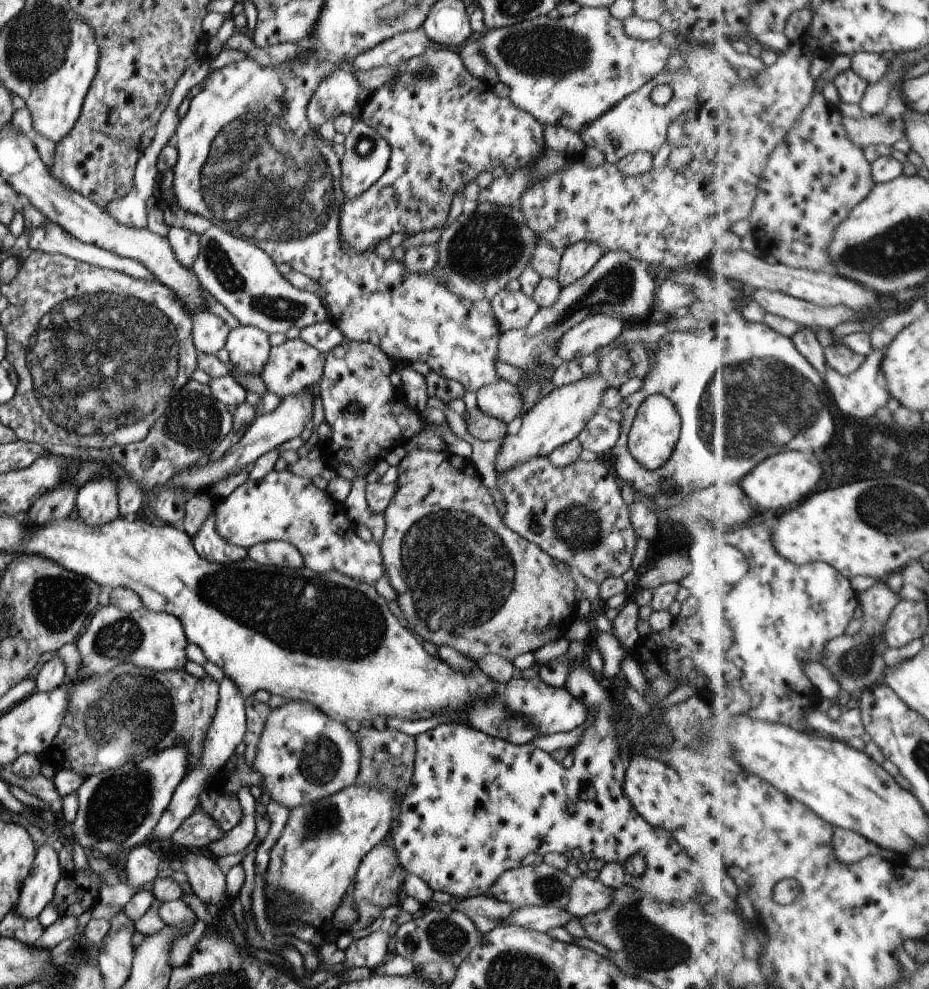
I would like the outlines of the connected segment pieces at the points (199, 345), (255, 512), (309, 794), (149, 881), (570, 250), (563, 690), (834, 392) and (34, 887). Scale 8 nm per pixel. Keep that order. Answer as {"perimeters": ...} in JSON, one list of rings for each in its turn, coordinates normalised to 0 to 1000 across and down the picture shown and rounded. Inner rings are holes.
{"perimeters":[[[[224,313],[215,314],[209,320],[206,337],[212,356],[233,359],[242,352],[244,340],[249,332],[241,324]]],[[[309,473],[301,477],[293,475],[278,485],[270,485],[267,482],[265,487],[235,508],[231,514],[231,535],[243,548],[253,550],[255,553],[263,553],[265,556],[288,547],[311,548],[323,557],[327,573],[346,579],[366,577],[386,589],[403,593],[414,579],[410,551],[403,545],[390,546],[383,541],[381,534],[375,534],[368,514],[369,512],[362,508],[355,498],[341,493],[335,483],[320,481]]],[[[311,708],[307,714],[292,718],[280,748],[271,778],[284,786],[282,801],[290,801],[292,809],[308,815],[312,820],[323,814],[342,810],[365,802],[369,797],[381,795],[388,775],[388,757],[382,742],[362,727],[329,709]]],[[[165,854],[142,856],[135,870],[135,891],[144,899],[163,897],[170,888],[170,874],[173,869]]],[[[624,244],[610,249],[604,255],[604,266],[600,283],[607,289],[626,281],[654,253],[638,245]]],[[[578,681],[576,686],[563,687],[555,683],[545,693],[545,700],[541,702],[549,716],[558,722],[566,722],[574,733],[580,736],[580,742],[596,742],[597,740],[614,740],[622,736],[634,726],[633,715],[609,695],[598,696],[588,692]]],[[[941,353],[940,357],[933,360],[928,372],[917,380],[909,380],[891,368],[891,374],[887,377],[887,383],[889,384],[891,395],[897,400],[898,406],[906,413],[906,417],[913,417],[915,421],[932,423],[945,419],[945,413],[956,411],[956,406],[961,400],[950,386],[949,376],[953,358],[954,355]]],[[[48,849],[46,854],[40,859],[16,915],[16,922],[24,930],[39,928],[53,915],[64,890],[69,886],[62,862],[56,858],[56,853],[51,853]]]]}

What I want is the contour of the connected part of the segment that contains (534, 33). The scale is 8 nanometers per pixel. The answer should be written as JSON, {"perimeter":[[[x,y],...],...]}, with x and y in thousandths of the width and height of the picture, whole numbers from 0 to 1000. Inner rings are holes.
{"perimeter":[[[625,6],[622,12],[609,17],[598,14],[583,15],[574,18],[573,20],[559,22],[551,26],[523,30],[520,34],[510,38],[510,43],[517,49],[517,53],[522,57],[526,66],[530,66],[531,70],[535,71],[538,83],[548,87],[549,101],[551,101],[559,110],[569,113],[581,125],[605,128],[619,134],[623,134],[632,125],[639,123],[651,113],[654,113],[659,108],[662,108],[671,99],[689,91],[696,83],[700,83],[704,78],[707,78],[716,71],[719,59],[721,59],[721,56],[724,55],[726,52],[720,47],[713,44],[709,39],[692,41],[680,38],[677,34],[674,34],[671,22],[661,18],[654,9],[633,6]]]}

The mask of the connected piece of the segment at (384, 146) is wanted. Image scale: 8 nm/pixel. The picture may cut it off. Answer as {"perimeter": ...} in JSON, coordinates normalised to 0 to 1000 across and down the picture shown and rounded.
{"perimeter":[[[390,121],[385,122],[371,138],[370,146],[371,154],[366,161],[367,191],[371,203],[376,203],[388,198],[409,180],[417,169],[421,152],[418,145],[406,134],[406,131],[396,127]]]}

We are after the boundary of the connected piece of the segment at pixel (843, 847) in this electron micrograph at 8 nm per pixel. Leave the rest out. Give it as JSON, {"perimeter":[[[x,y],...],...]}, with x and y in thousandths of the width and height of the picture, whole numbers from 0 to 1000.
{"perimeter":[[[899,836],[899,866],[910,875],[918,875],[939,866],[942,854],[924,840]]]}

